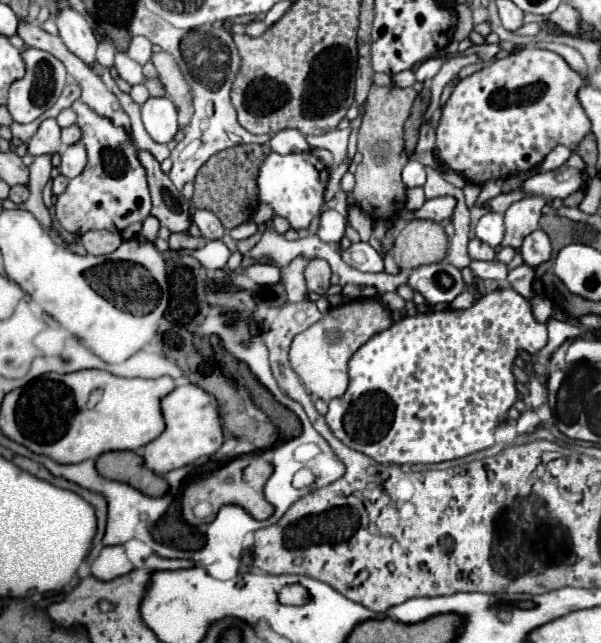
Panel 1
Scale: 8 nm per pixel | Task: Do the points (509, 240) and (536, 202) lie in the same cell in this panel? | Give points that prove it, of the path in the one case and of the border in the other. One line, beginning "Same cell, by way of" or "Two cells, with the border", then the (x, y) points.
Same cell, by way of (525, 208)

